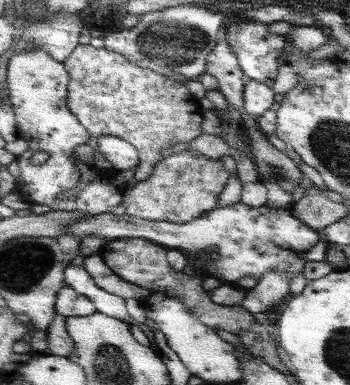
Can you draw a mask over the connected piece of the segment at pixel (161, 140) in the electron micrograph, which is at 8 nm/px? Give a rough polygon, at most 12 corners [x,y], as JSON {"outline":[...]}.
{"outline":[[81,43],[66,99],[93,140],[135,146],[137,182],[161,148],[201,136],[181,79]]}

